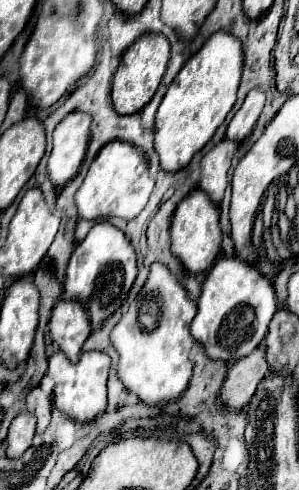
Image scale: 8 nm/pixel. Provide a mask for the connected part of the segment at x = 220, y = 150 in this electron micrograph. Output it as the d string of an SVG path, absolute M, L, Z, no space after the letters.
M222 139L218 145L214 145L200 161L202 167L202 177L200 177L200 189L214 201L220 203L224 189L226 189L226 175L230 169L232 155L236 151L238 143L230 139Z

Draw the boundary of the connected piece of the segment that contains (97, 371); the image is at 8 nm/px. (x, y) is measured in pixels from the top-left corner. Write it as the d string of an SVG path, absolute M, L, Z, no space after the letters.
M62 351L54 353L48 359L48 375L54 379L54 403L56 407L70 415L76 421L92 421L96 415L104 413L106 409L106 381L110 371L110 357L102 351L86 351L80 355L78 363L70 363Z

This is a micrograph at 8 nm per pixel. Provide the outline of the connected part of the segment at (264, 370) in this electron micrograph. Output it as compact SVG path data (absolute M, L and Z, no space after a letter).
M260 343L248 357L236 361L222 385L222 401L230 409L242 409L254 395L262 377L270 373L266 357L264 357L264 343Z

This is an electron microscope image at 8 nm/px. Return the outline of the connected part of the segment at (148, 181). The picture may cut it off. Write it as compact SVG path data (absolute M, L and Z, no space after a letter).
M110 141L104 145L96 159L92 161L84 183L76 191L76 205L82 219L106 219L106 217L120 217L132 219L136 217L150 199L154 189L154 179L148 171L146 153L140 147L126 143L126 141Z

